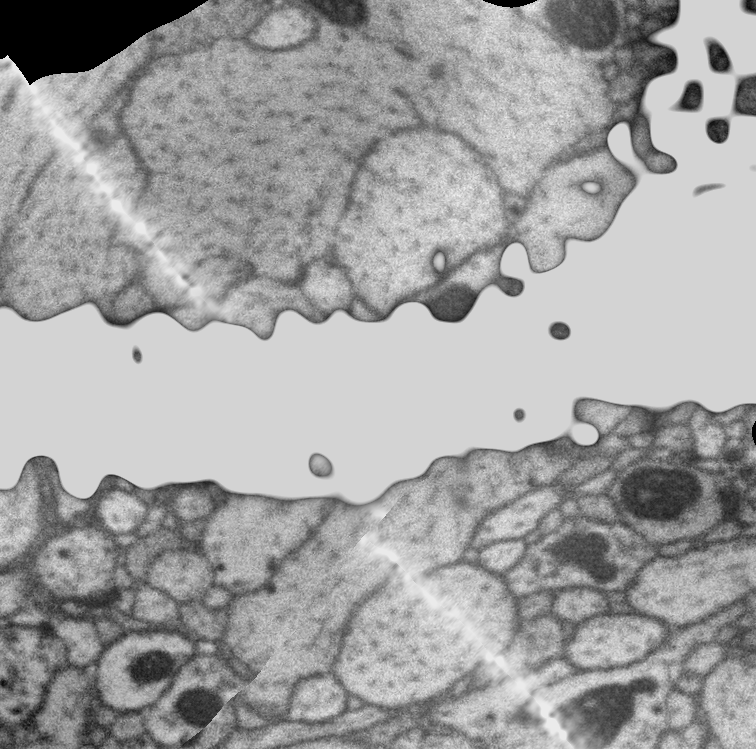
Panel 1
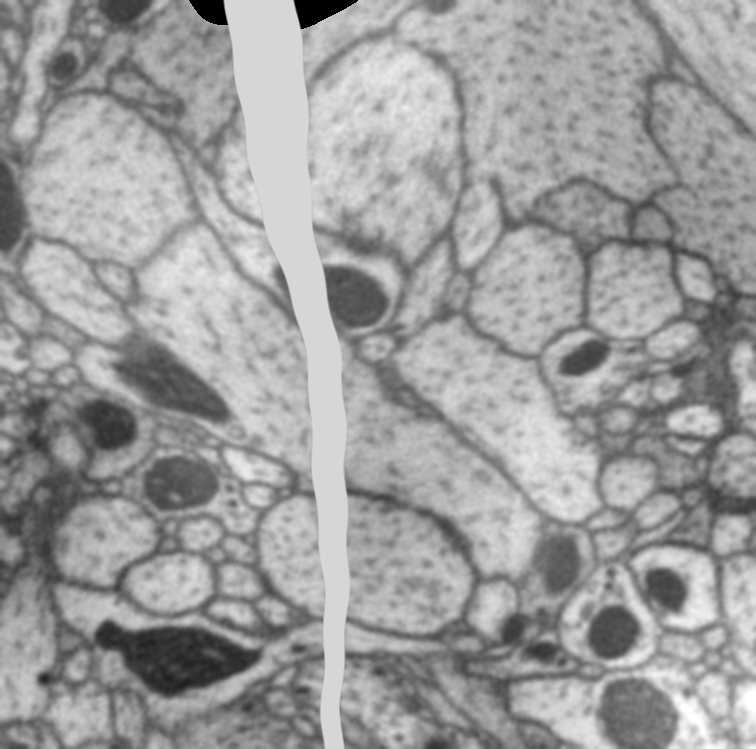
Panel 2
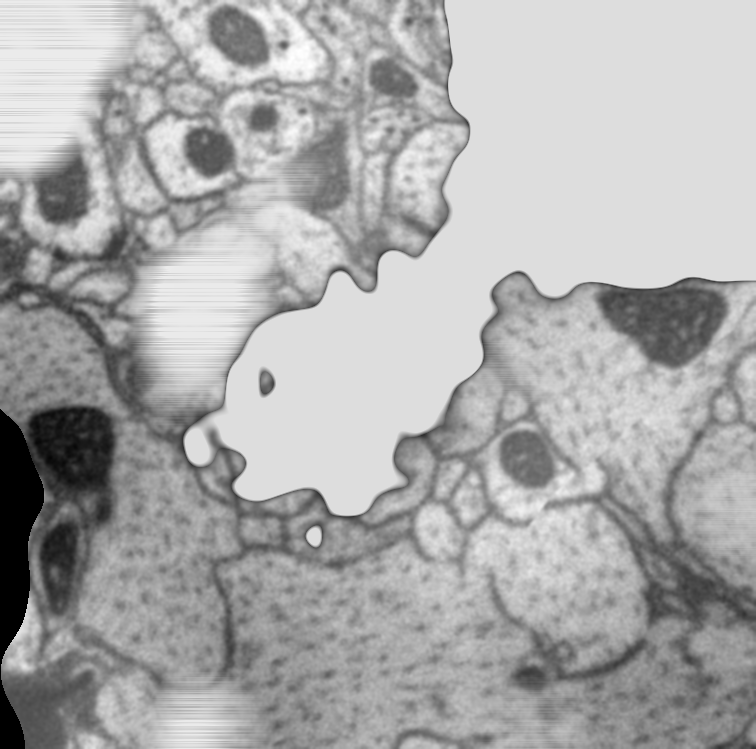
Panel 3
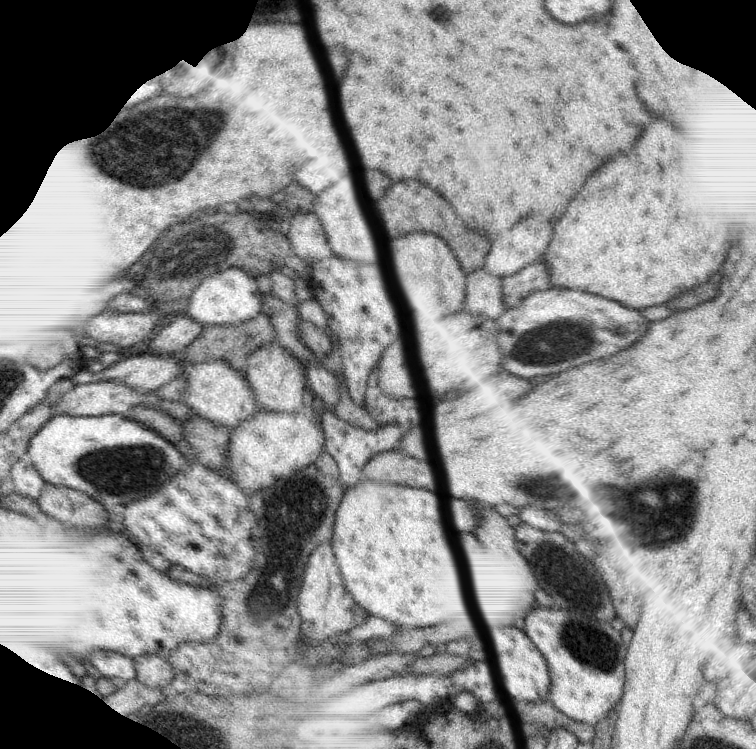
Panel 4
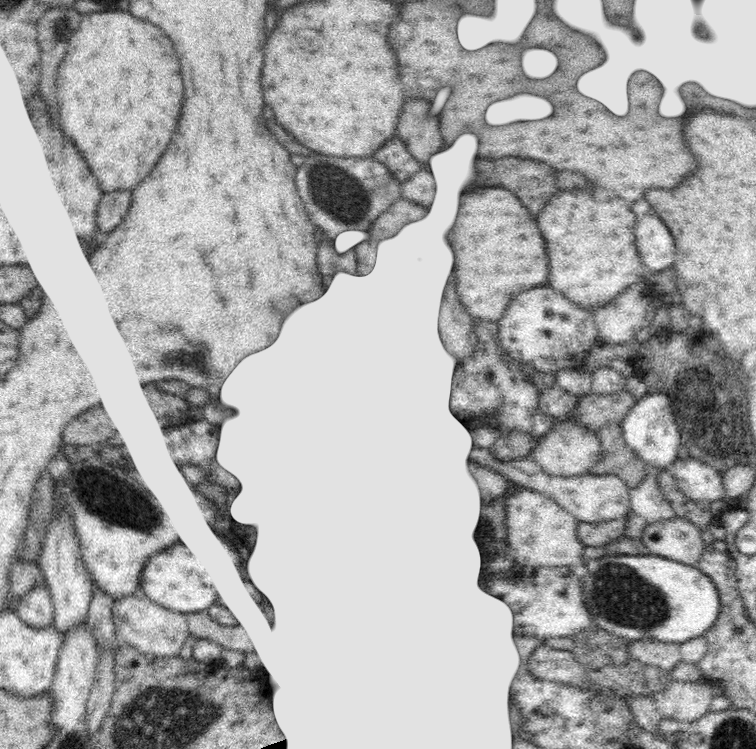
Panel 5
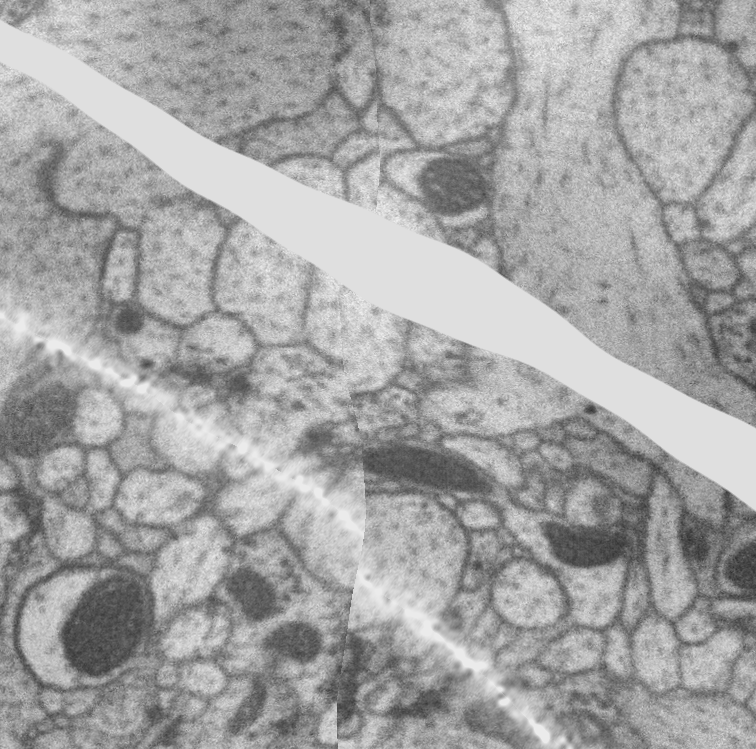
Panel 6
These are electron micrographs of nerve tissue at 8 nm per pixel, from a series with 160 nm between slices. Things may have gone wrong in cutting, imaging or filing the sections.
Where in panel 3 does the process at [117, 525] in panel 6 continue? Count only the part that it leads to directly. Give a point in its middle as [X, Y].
[249, 196]

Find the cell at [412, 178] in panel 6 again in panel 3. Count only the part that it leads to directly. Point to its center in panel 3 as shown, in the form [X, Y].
[524, 476]

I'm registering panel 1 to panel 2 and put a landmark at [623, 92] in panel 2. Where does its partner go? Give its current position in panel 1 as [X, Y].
[150, 173]

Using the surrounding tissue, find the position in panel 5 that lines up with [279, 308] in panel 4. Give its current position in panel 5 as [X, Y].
[601, 413]

